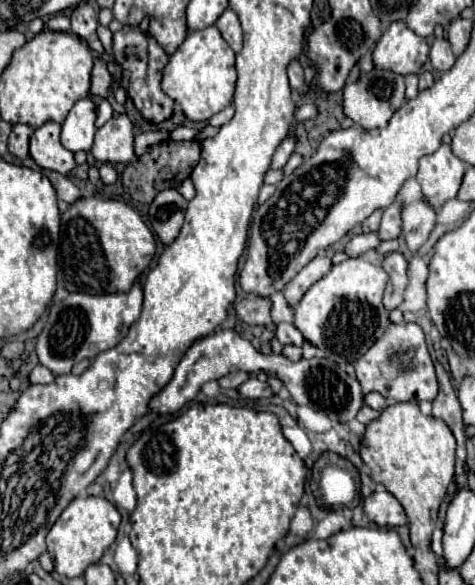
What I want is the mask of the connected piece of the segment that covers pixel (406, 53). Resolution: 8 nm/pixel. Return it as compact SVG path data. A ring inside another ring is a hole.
M393 21L377 41L377 47L373 51L375 65L399 75L419 73L427 57L427 41L423 37L417 37L417 33L413 33L405 25L405 21Z

